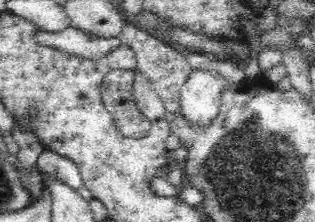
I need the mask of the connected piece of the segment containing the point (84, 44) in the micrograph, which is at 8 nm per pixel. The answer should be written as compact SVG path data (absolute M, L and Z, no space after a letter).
M68 26L60 32L40 31L36 40L45 46L76 52L80 56L97 56L100 53L109 52L120 42L116 36L106 38L99 34L86 32L77 26Z

